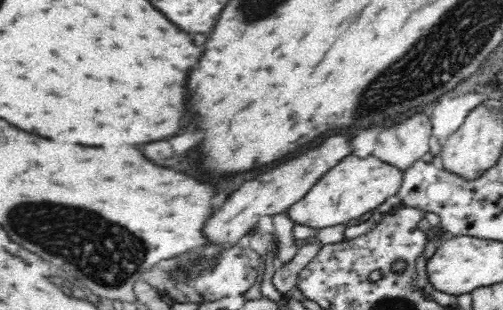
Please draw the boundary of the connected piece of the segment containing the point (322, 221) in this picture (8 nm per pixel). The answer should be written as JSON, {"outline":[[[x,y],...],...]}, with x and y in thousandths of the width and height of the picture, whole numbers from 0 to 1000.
{"outline":[[[744,500],[728,510],[708,510],[706,503],[686,503],[668,535],[662,535],[634,584],[630,584],[602,639],[588,658],[583,658],[569,690],[579,703],[583,723],[598,723],[618,735],[650,735],[650,729],[666,729],[666,723],[688,723],[702,703],[712,706],[738,684],[742,674],[761,661],[771,639],[789,629],[789,613],[797,603],[797,584],[803,561],[785,535],[757,519]]]}

